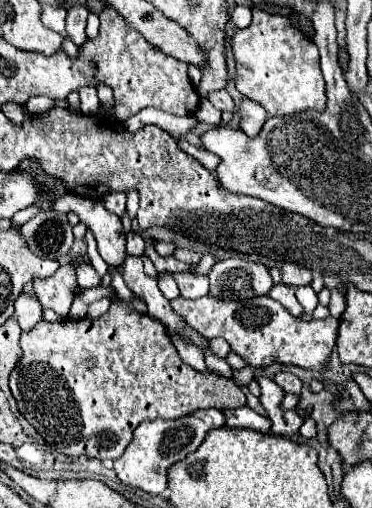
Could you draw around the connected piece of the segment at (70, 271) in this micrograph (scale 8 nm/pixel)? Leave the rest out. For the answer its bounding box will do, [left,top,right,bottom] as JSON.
[34,262,76,318]

